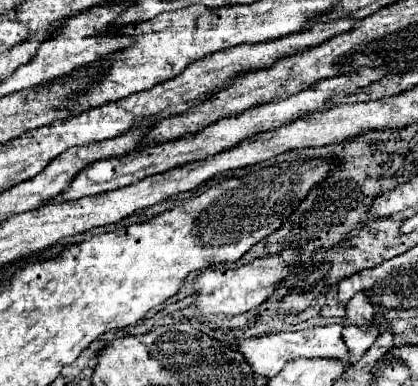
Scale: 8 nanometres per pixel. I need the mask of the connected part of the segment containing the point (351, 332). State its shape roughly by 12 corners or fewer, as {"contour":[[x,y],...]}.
{"contour":[[378,324],[370,332],[346,326],[342,338],[352,362],[376,342]]}

